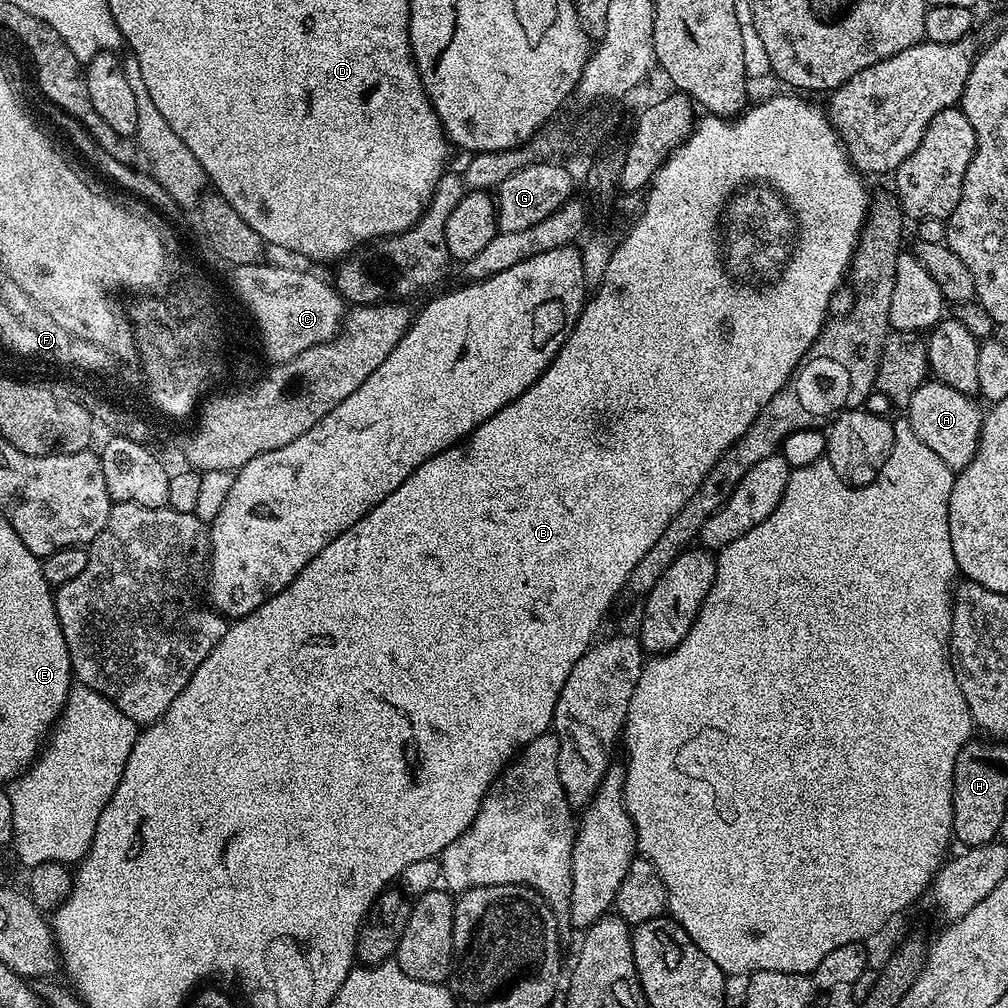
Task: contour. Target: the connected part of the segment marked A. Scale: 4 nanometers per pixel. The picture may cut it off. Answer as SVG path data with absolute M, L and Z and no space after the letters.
M932 378L914 390L906 405L907 424L914 434L918 434L918 438L922 438L922 442L926 442L926 446L930 446L930 450L934 450L934 454L938 454L938 458L942 458L942 462L946 462L953 473L961 472L972 461L980 441L980 427L984 425L985 413L982 408L980 412L976 402L973 397Z

